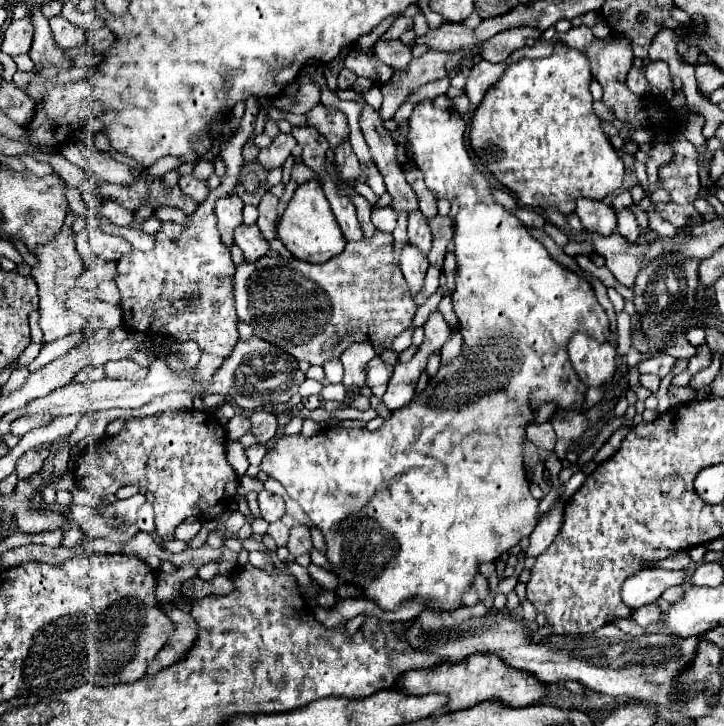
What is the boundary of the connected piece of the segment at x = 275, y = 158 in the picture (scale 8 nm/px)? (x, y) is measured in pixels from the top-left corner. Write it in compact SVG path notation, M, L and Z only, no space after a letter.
M280 132L280 134L272 140L272 144L270 144L268 148L260 150L258 162L260 162L264 168L268 168L268 170L272 170L272 168L276 168L276 166L282 166L282 164L286 162L286 158L292 154L294 146L296 146L296 138L290 136L290 134L282 134L282 132Z

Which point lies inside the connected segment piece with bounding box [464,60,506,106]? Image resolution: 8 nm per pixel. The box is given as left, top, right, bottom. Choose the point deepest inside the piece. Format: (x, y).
(485, 74)

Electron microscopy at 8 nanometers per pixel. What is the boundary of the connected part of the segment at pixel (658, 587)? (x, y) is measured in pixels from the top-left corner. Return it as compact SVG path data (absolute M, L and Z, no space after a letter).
M644 570L636 576L630 576L622 584L622 600L630 608L640 608L662 596L664 590L672 586L682 586L686 582L686 572L682 570Z

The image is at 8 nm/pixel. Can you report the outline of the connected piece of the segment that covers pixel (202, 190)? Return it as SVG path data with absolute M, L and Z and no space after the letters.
M192 174L188 178L180 178L178 184L180 184L182 192L192 196L196 202L204 202L206 196L208 196L208 182L200 180L200 178L194 178Z

